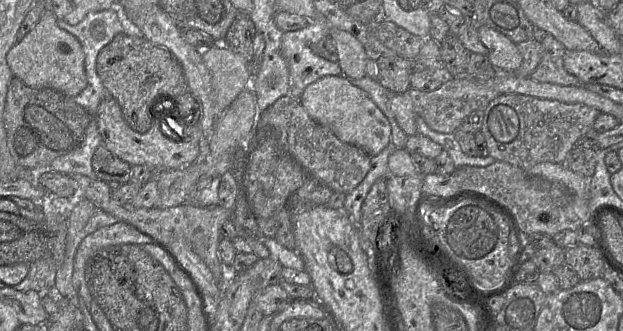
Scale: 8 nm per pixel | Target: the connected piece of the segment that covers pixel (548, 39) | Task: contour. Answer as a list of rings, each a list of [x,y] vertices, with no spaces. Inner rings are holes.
[[[549,33],[542,34],[540,42],[542,44],[542,57],[530,77],[538,82],[562,86],[582,85],[576,76],[568,73],[564,68],[564,55],[566,53],[564,46]]]

